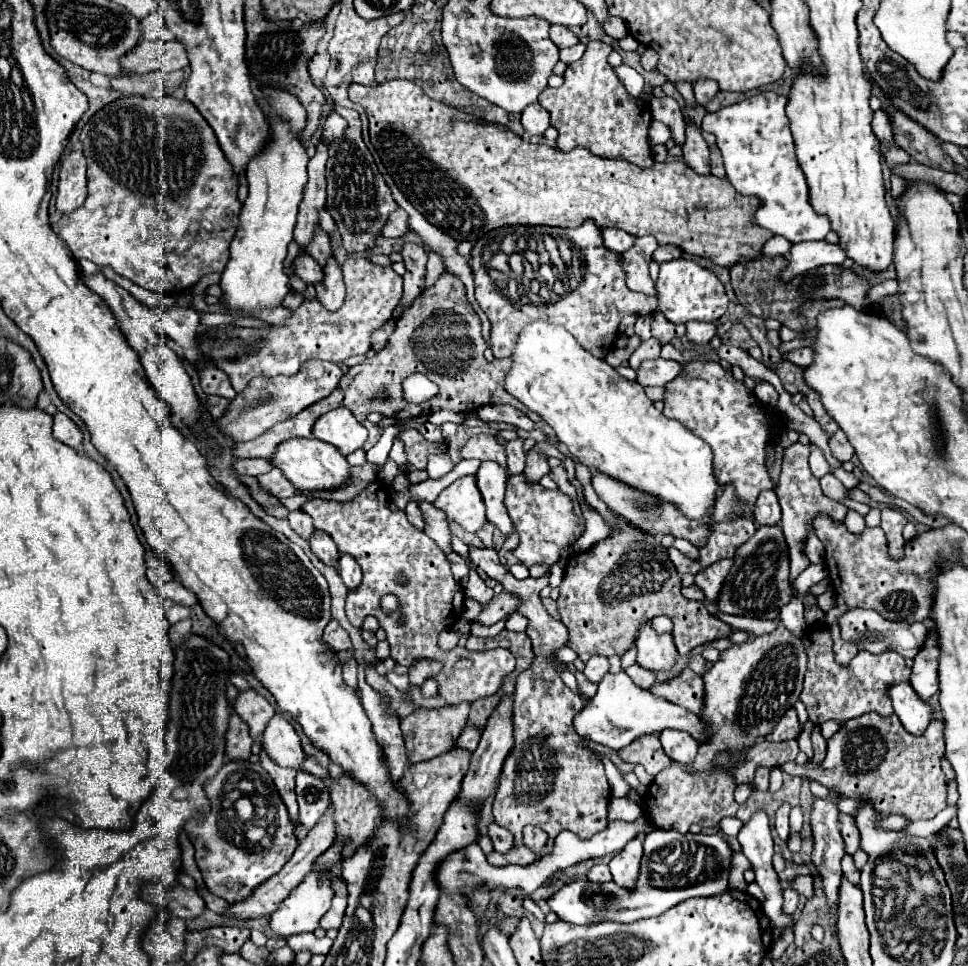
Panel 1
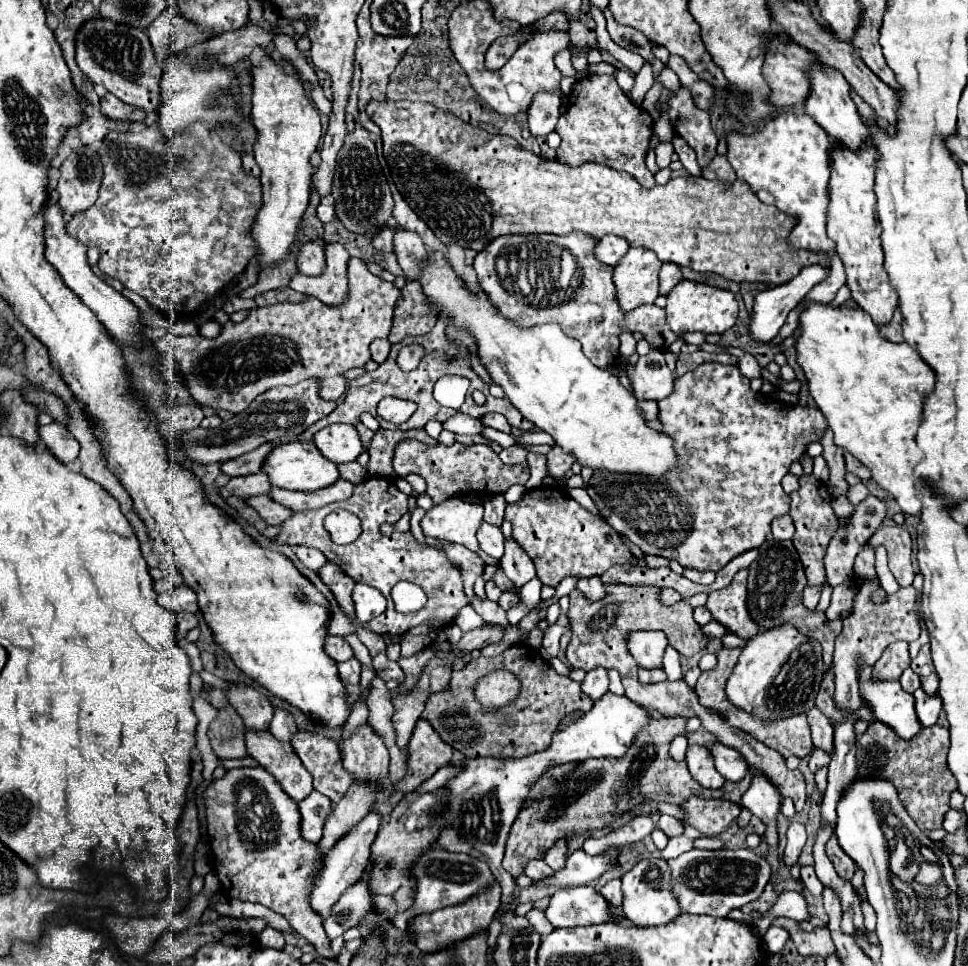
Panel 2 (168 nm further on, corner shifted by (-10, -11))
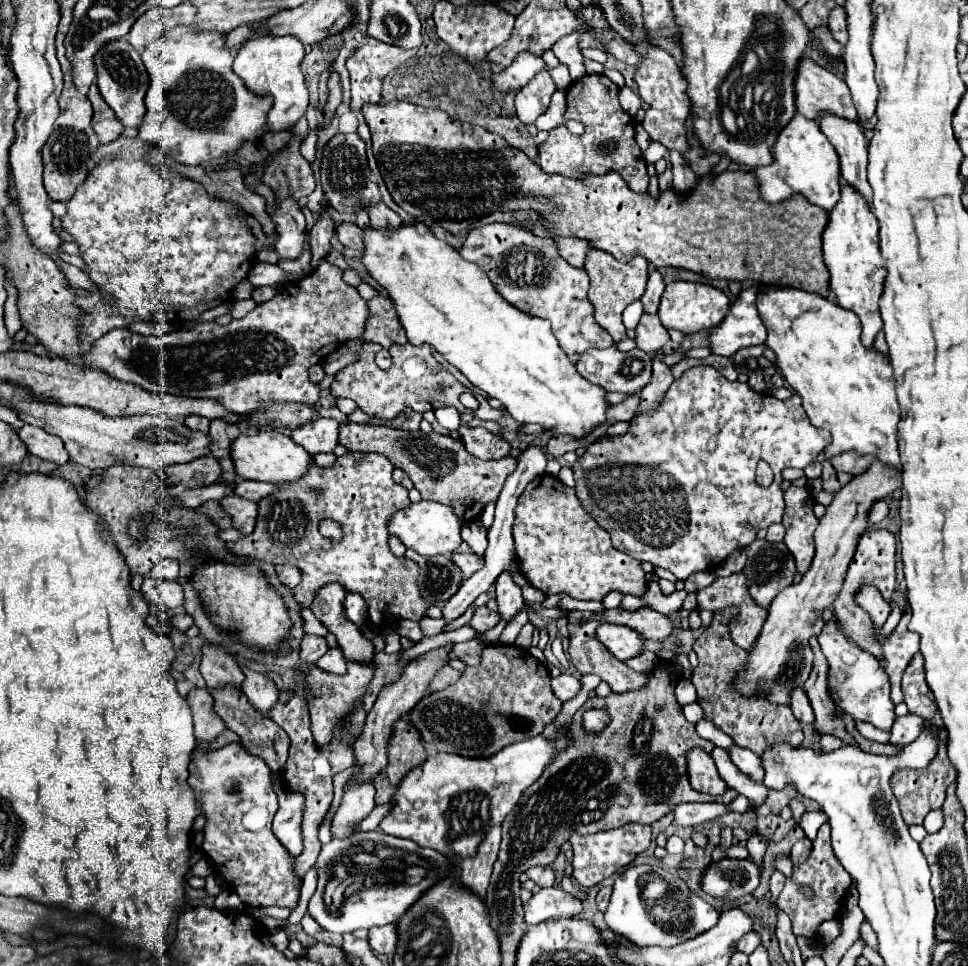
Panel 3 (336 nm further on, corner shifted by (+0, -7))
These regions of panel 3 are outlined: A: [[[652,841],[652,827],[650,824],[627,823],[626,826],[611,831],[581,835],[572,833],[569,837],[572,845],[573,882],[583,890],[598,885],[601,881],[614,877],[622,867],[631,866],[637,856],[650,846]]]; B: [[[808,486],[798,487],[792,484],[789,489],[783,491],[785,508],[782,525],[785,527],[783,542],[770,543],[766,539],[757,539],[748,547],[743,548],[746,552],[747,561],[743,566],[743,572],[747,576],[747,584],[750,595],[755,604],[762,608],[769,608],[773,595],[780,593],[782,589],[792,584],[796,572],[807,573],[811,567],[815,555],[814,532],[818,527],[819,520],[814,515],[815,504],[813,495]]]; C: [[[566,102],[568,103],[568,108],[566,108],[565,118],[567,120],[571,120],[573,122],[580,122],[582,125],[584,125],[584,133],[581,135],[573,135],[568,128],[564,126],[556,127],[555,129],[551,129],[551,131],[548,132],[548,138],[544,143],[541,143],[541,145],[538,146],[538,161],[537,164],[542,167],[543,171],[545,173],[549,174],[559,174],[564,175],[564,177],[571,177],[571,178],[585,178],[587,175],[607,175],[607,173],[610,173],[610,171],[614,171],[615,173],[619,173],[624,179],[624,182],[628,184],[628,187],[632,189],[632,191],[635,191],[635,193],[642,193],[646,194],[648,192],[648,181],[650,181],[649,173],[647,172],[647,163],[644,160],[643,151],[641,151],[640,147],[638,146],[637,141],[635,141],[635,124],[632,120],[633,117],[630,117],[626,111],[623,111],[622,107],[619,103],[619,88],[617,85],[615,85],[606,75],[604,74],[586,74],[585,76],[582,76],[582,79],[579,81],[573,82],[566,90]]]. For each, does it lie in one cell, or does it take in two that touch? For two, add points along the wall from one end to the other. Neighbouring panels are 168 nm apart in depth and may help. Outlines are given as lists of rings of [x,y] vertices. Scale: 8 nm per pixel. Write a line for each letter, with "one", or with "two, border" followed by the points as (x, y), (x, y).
A: one
B: two, border (783, 542), (793, 557), (797, 571)
C: one

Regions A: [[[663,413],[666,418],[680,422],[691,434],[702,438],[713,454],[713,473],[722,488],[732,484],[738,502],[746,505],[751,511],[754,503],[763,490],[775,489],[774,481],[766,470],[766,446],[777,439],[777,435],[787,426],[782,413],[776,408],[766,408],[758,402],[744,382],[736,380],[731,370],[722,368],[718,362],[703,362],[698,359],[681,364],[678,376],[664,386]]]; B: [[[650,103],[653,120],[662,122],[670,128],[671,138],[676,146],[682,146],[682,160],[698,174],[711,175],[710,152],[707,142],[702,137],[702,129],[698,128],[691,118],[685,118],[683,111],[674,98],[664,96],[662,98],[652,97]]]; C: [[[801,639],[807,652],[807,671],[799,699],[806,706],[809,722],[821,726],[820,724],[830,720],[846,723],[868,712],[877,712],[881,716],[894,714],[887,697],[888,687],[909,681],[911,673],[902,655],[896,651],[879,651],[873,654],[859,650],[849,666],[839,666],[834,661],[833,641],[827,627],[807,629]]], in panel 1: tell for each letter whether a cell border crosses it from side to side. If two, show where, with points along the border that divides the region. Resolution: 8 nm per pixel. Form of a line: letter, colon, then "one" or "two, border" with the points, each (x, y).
A: one
B: two, border (685, 118), (684, 132), (682, 146)
C: one

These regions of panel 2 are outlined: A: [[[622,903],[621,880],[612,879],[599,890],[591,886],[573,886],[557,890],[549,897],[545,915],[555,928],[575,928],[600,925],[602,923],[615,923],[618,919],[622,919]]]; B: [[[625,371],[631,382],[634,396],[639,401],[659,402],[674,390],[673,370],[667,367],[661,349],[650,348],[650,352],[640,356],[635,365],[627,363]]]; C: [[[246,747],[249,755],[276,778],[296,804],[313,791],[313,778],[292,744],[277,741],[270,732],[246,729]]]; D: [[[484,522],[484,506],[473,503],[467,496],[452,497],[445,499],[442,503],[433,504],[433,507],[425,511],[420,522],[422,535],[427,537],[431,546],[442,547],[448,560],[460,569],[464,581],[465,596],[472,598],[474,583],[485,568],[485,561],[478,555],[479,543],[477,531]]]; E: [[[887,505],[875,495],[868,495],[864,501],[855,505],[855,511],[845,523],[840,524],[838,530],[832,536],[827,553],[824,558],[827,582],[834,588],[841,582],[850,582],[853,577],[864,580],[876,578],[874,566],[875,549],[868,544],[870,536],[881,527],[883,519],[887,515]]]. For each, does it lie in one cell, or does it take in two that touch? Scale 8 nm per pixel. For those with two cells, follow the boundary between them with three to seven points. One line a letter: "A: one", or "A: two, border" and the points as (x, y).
A: two, border (599, 890), (608, 901), (620, 908)
B: one
C: one
D: two, border (428, 539), (431, 537), (445, 539), (453, 543), (459, 543), (475, 552)
E: two, border (867, 542), (854, 557), (852, 566), (852, 574), (854, 576)

